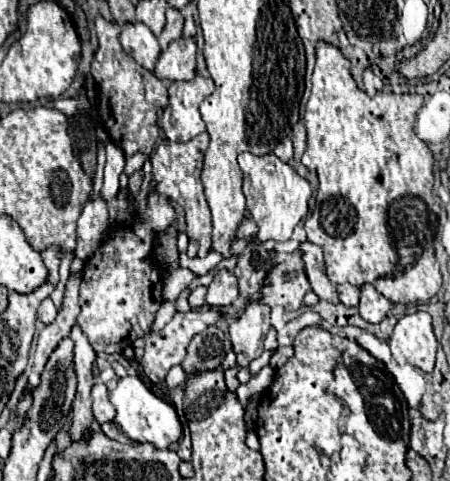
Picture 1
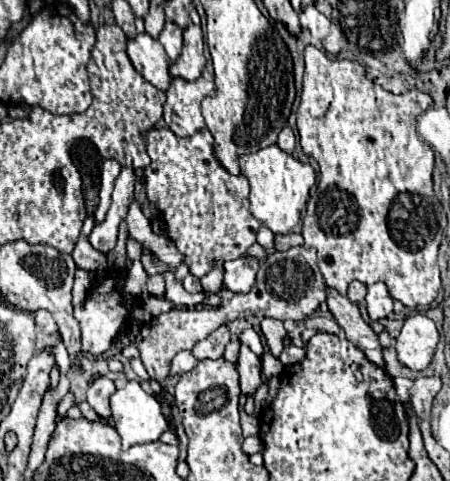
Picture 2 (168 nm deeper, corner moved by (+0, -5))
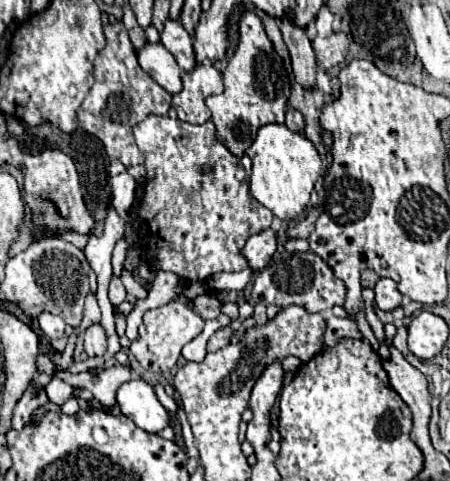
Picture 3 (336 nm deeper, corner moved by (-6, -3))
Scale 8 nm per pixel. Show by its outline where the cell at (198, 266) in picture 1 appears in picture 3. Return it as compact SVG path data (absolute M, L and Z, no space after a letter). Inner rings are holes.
M244 269L244 271L238 271L238 273L216 273L206 283L209 283L209 286L217 291L242 291L250 283L250 279L252 279L252 271Z

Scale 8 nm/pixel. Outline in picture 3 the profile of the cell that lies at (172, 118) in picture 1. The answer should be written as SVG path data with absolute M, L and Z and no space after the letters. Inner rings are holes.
M210 63L198 65L192 73L182 73L182 91L172 95L172 107L178 113L180 121L186 123L206 123L210 119L210 109L204 99L208 95L222 93L222 77Z

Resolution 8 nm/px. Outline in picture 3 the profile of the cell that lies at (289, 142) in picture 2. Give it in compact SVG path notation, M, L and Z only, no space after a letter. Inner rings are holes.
M288 109L286 111L286 125L292 131L302 131L304 129L304 117L302 117L302 113L296 111L296 109Z

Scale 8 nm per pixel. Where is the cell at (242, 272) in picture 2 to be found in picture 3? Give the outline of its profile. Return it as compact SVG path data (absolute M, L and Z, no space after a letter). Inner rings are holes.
M266 229L258 235L252 235L246 245L242 247L242 255L248 261L248 267L258 273L260 269L264 269L264 265L268 265L270 257L276 251L276 233L272 229Z

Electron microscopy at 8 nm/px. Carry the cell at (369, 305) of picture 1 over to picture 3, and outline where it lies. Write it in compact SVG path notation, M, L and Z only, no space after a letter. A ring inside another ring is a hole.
M380 279L374 287L374 293L376 293L376 305L382 311L394 311L396 307L400 307L402 295L392 279Z

